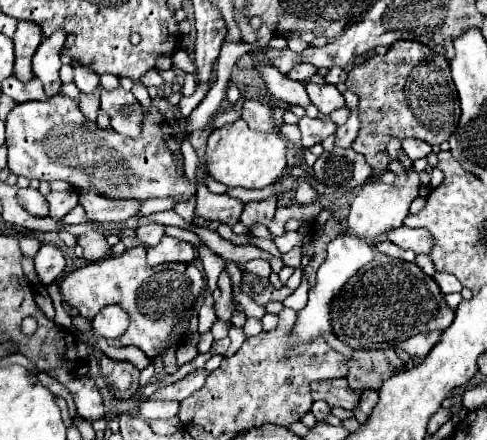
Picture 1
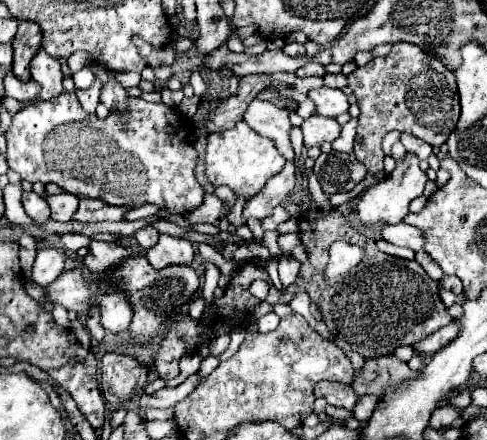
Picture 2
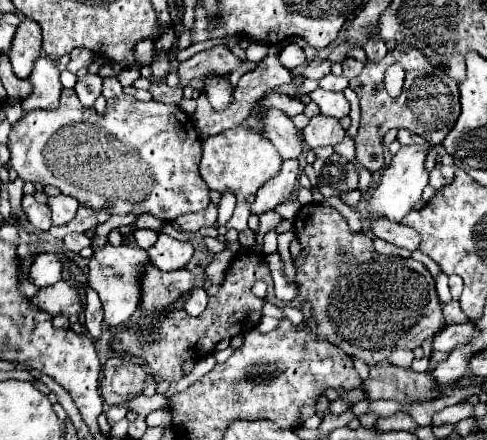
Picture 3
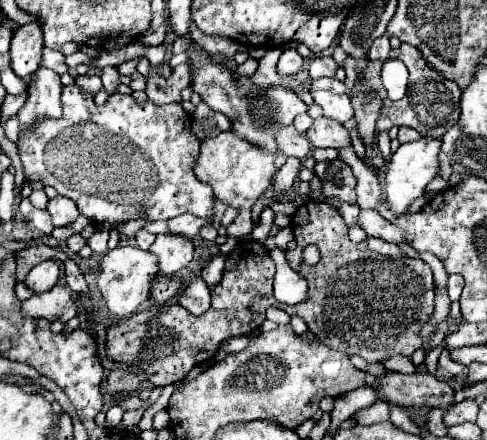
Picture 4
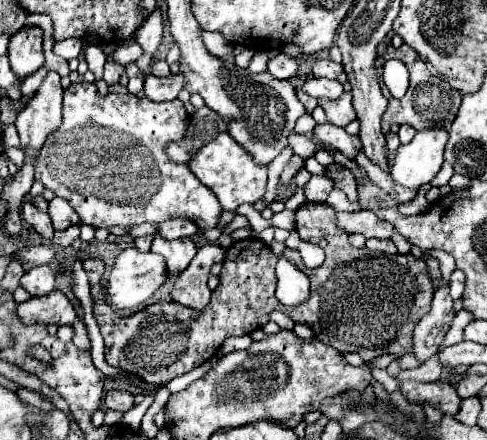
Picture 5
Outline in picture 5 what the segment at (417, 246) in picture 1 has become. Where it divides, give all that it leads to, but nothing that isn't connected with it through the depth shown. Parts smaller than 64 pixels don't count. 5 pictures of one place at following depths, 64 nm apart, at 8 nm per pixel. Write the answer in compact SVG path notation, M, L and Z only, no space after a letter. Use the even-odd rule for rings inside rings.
M370 210L336 212L336 220L338 220L338 226L348 234L360 232L366 238L392 238L396 234L396 228L390 222L378 218Z

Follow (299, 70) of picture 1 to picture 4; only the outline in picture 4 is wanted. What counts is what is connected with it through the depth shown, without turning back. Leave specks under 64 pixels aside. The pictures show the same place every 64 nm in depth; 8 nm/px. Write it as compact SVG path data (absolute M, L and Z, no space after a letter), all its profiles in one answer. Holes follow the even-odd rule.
M318 56L308 64L308 72L310 72L312 80L322 78L322 76L334 76L336 68L338 68L338 64L334 62L332 56Z

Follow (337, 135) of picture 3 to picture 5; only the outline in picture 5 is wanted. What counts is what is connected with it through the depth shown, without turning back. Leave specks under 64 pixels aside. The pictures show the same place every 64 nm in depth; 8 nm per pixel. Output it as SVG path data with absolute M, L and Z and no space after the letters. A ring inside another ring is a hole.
M330 122L316 124L312 130L312 136L320 146L332 146L338 152L342 152L346 158L354 158L356 150L362 146L358 136L350 136L350 134L346 134L344 128L334 126Z

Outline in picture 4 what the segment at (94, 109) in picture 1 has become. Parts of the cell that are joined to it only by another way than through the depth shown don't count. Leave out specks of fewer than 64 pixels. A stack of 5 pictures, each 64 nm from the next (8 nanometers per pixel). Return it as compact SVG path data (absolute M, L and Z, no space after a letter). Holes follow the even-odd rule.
M78 76L76 78L76 84L80 84L80 88L82 88L82 92L84 94L88 94L88 96L96 96L96 92L102 88L102 80L100 76Z

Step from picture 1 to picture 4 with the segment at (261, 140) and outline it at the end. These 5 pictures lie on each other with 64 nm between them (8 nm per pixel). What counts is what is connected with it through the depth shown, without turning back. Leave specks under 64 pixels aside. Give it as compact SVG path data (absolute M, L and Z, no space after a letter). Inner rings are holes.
M234 130L220 132L220 136L202 142L200 156L194 170L202 182L212 186L214 196L218 196L224 204L232 204L238 210L236 220L226 228L230 236L242 238L252 232L254 226L250 222L250 208L262 196L262 192L270 186L270 178L276 172L274 160L276 160L276 154L266 152L266 148L260 148L258 144L250 144L248 140L240 138Z

